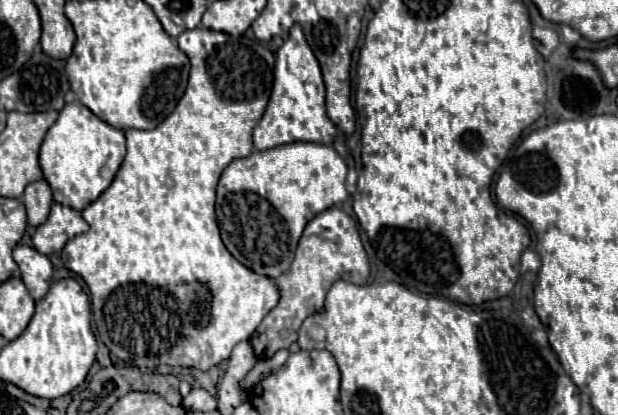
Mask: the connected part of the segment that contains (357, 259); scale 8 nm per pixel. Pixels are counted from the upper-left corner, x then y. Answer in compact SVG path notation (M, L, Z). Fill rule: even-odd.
M336 206L316 214L304 228L292 266L288 268L288 272L276 278L276 284L282 292L278 306L262 320L262 324L252 334L252 346L256 356L272 358L274 352L278 352L280 348L290 348L290 344L296 342L298 338L298 328L302 326L304 318L322 310L328 288L336 280L364 284L368 280L368 274L370 274L370 264L354 218L350 218L344 210Z

